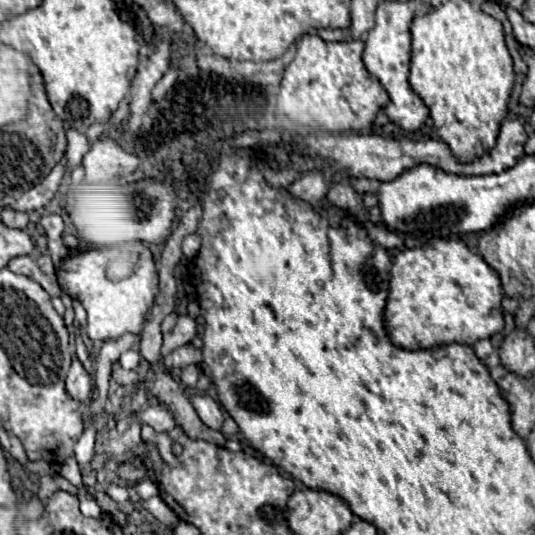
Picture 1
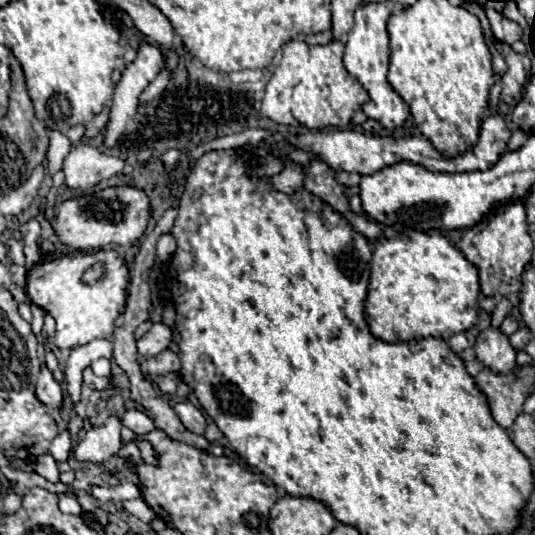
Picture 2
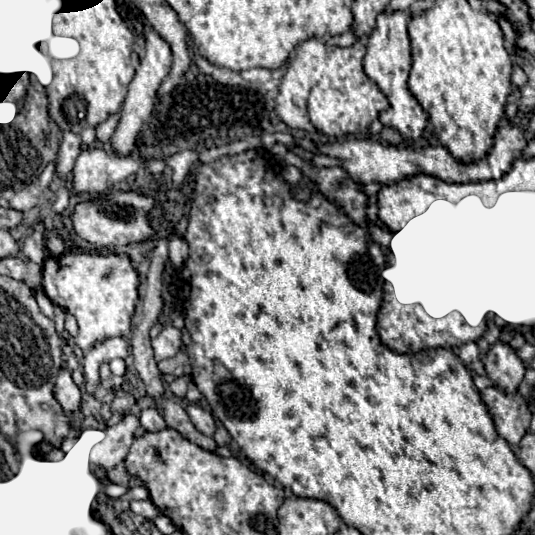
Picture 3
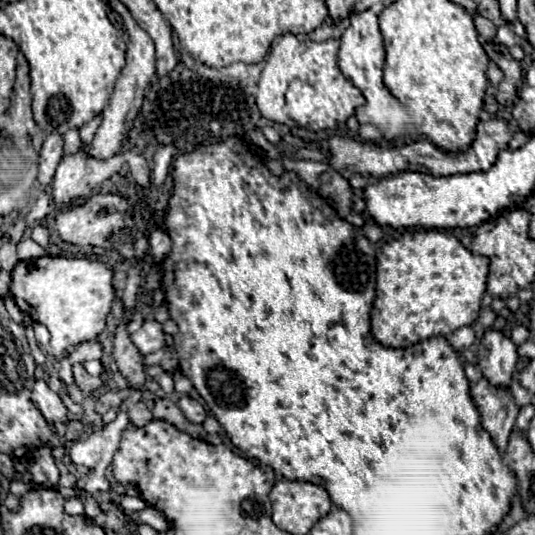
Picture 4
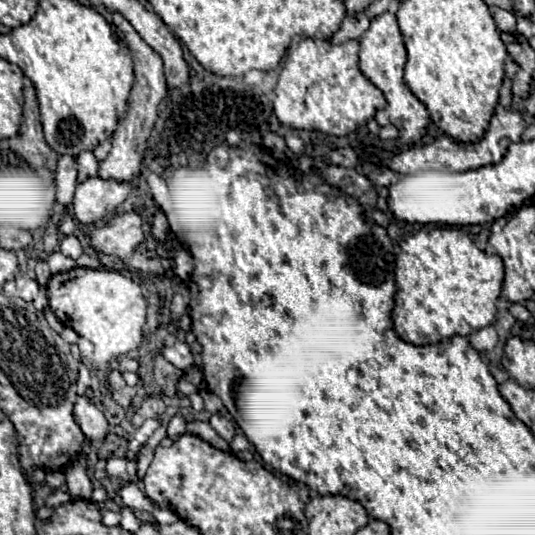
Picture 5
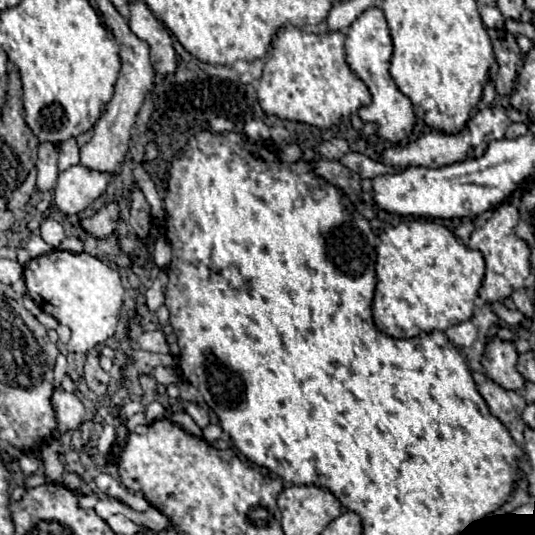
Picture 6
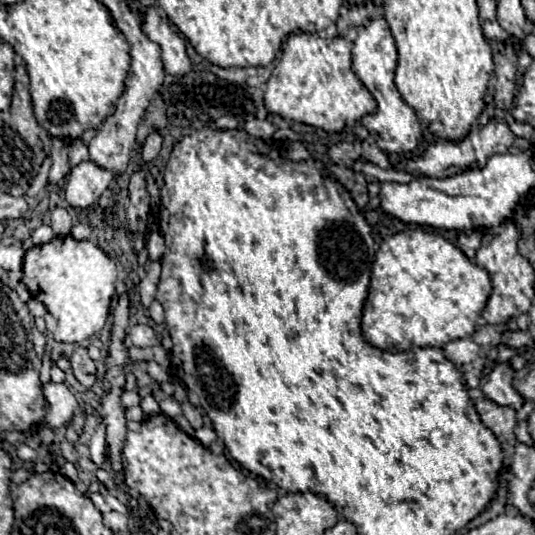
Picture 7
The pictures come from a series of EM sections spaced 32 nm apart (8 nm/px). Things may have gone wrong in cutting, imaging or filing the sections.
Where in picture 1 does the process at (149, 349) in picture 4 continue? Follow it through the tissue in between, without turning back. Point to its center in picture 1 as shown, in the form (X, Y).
(187, 328)

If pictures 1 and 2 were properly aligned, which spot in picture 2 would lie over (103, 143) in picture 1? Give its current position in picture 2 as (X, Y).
(85, 144)

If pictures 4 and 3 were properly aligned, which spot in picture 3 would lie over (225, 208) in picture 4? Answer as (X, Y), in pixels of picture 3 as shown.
(241, 218)

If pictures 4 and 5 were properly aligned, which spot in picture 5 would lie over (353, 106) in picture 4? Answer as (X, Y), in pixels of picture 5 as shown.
(374, 107)

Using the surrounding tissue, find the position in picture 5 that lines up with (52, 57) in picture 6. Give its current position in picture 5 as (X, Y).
(66, 72)

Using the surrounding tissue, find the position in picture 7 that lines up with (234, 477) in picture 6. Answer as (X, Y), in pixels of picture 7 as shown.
(228, 485)

